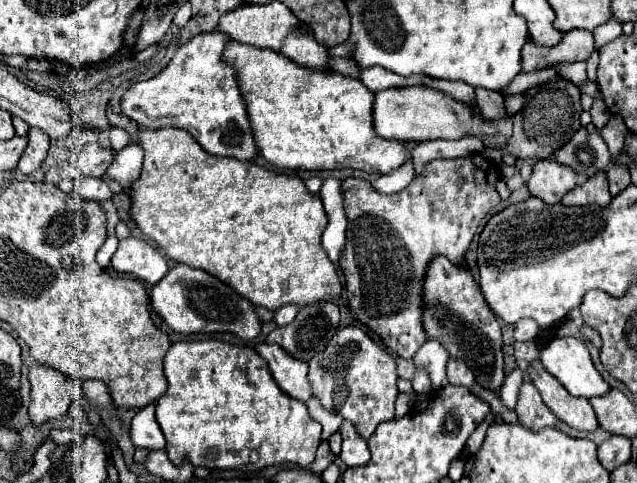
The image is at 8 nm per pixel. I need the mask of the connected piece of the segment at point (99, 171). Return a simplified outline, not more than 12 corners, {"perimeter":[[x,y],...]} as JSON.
{"perimeter":[[88,144],[70,156],[84,176],[104,176],[112,148]]}

